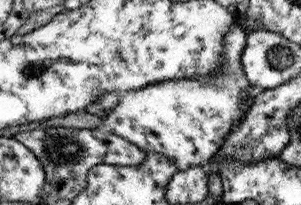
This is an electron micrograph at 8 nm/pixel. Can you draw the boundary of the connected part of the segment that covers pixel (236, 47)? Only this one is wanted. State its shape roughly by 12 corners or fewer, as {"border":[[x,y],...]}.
{"border":[[226,33],[215,74],[122,93],[104,130],[208,165],[252,100],[247,38]]}

